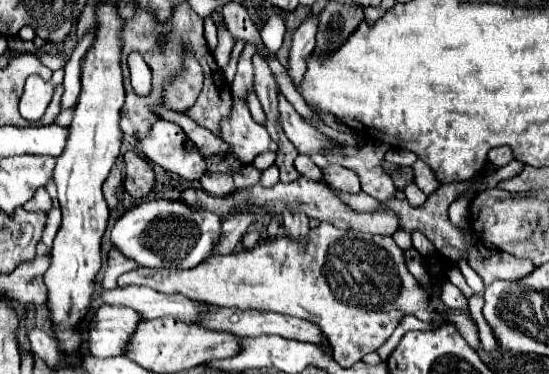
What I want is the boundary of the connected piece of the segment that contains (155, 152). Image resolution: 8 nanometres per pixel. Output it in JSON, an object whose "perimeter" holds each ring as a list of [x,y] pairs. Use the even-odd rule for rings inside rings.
{"perimeter":[[[157,121],[143,137],[123,135],[123,143],[129,143],[145,159],[161,165],[165,171],[179,175],[181,179],[201,179],[207,171],[207,163],[199,153],[191,153],[185,147],[187,135],[171,121]]]}

